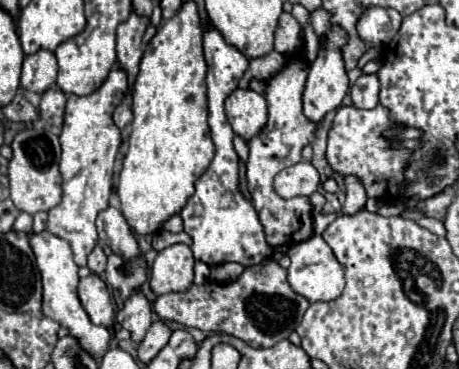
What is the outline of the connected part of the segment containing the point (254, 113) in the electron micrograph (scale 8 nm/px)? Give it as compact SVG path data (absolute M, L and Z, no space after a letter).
M237 89L227 97L225 113L235 135L249 141L267 123L267 101L251 89Z

